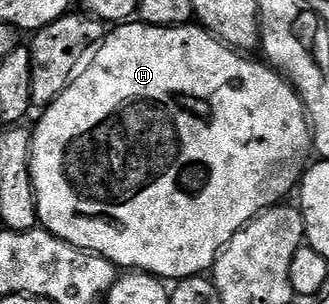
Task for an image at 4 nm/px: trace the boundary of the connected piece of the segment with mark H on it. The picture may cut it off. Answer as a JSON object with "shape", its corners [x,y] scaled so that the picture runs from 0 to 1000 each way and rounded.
{"shape":[[[395,66],[347,82],[286,161],[267,214],[152,349],[134,352],[128,375],[137,378],[116,395],[112,418],[97,418],[88,576],[100,595],[100,655],[112,664],[116,734],[179,789],[243,822],[274,822],[392,895],[474,901],[492,921],[547,921],[644,891],[647,865],[714,763],[802,691],[863,668],[888,625],[894,635],[945,520],[945,418],[912,316],[863,243],[802,201],[766,204],[757,191],[766,188],[684,148],[599,79],[453,86],[426,66]]]}

